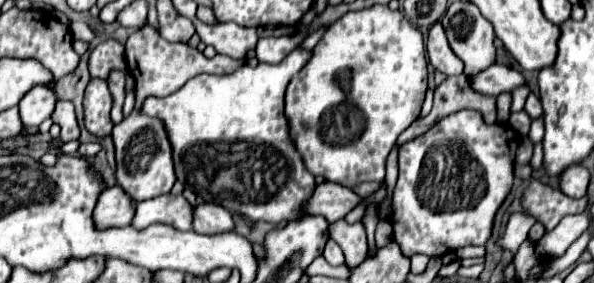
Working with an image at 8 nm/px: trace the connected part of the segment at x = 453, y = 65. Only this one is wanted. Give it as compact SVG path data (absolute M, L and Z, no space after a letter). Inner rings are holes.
M434 23L428 31L428 41L426 41L426 53L428 53L428 61L430 65L444 73L446 77L450 75L460 75L464 71L464 65L462 61L452 53L448 41L446 41L446 35L444 35L444 29L440 23Z

